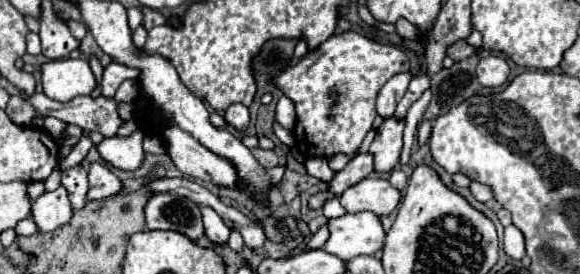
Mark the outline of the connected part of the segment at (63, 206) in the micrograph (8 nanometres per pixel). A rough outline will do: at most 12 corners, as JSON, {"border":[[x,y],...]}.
{"border":[[58,187],[32,203],[38,233],[50,233],[72,217],[68,191]]}

